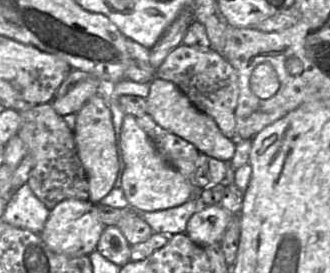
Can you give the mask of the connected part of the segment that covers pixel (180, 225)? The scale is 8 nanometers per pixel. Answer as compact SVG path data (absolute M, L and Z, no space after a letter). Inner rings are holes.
M190 199L180 206L139 213L143 220L149 224L153 233L172 236L186 232L189 219L197 212L197 205L195 199Z

